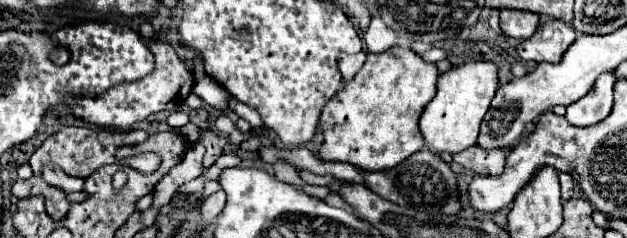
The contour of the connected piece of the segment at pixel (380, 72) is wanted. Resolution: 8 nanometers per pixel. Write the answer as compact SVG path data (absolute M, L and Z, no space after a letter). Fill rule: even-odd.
M390 47L384 53L368 55L362 69L356 73L352 81L346 83L346 87L334 95L322 109L320 127L324 133L324 143L320 149L320 159L324 161L344 161L364 171L380 171L390 169L410 157L412 153L420 151L424 147L422 135L418 131L418 119L426 107L426 103L436 93L436 79L438 69L436 63L424 61L418 53L406 47Z

